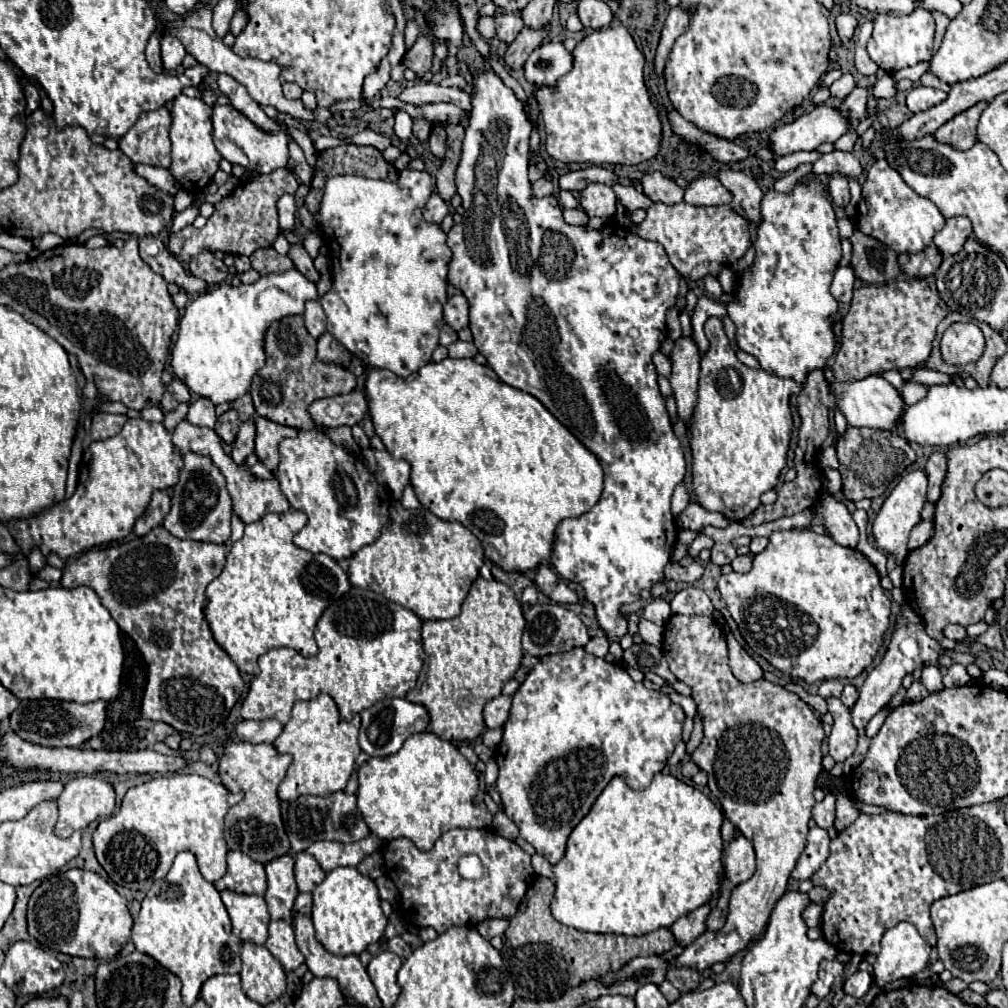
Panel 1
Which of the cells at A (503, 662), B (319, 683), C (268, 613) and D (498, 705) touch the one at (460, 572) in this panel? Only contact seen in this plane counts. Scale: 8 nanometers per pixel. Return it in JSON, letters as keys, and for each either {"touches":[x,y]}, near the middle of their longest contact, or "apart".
{"A":{"touches":[461,606]},"B":{"touches":[389,600]},"C":{"touches":[347,576]},"D":"apart"}

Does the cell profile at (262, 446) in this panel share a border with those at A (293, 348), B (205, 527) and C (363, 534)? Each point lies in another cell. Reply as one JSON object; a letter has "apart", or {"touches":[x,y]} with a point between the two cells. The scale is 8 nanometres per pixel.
{"A":{"touches":[276,422]},"B":"apart","C":{"touches":[279,445]}}

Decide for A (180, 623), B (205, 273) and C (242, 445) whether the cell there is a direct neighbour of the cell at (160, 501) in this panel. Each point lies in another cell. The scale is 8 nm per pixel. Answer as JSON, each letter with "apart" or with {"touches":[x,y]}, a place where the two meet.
{"A":{"touches":[146,533]},"B":"apart","C":"apart"}

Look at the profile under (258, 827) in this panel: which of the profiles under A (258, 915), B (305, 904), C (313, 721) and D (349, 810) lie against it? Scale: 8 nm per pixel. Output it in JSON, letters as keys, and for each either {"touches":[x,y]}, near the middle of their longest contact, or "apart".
{"A":"apart","B":"apart","C":{"touches":[287,769]},"D":{"touches":[284,828]}}

